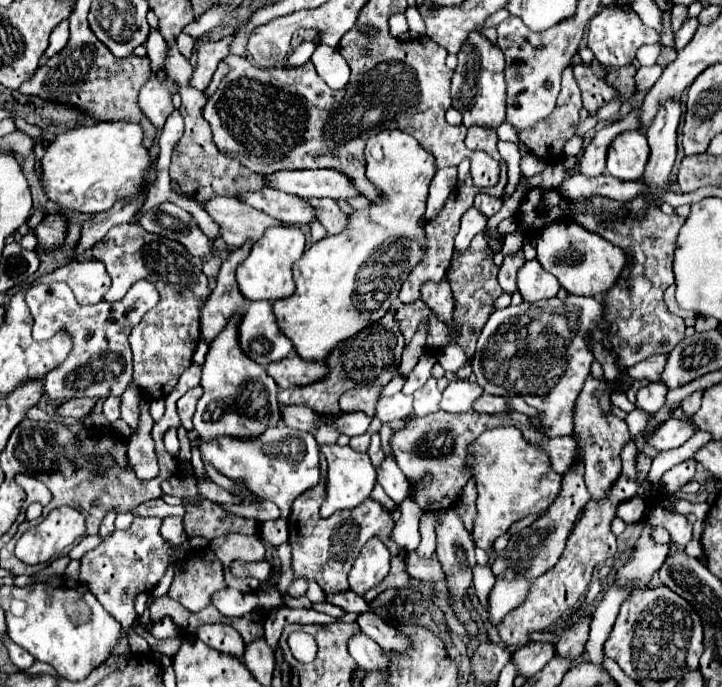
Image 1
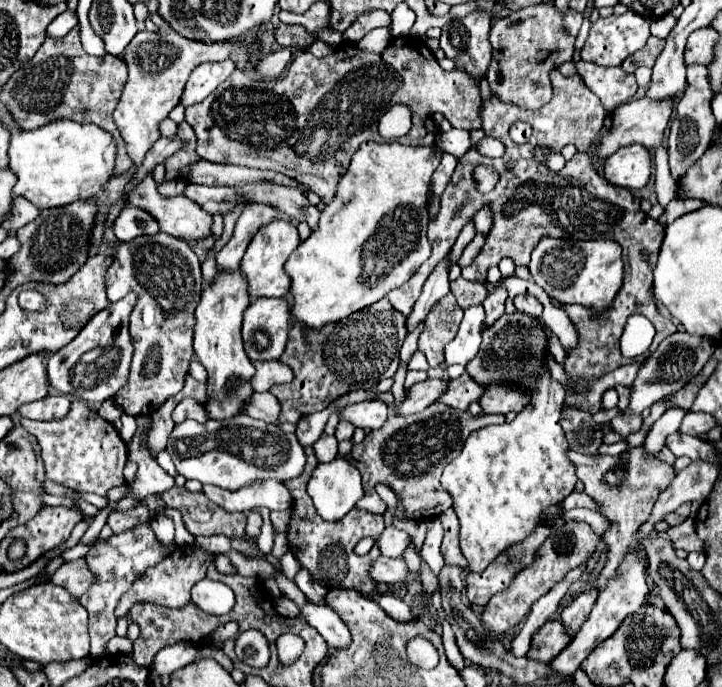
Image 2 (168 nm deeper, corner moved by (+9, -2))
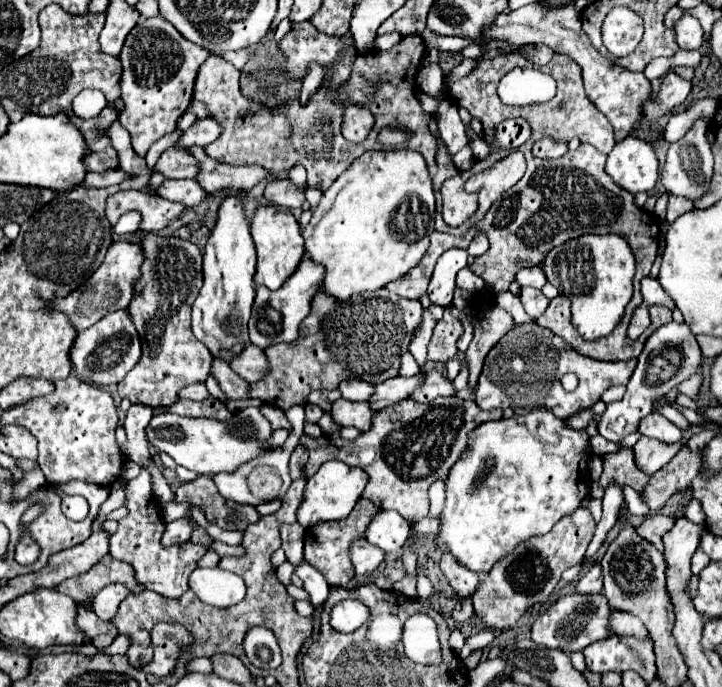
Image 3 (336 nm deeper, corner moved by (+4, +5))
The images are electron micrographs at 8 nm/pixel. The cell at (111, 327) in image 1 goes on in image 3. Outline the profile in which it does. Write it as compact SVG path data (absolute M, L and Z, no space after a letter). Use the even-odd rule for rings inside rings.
M116 310L106 314L100 322L90 326L84 332L76 334L76 340L70 348L70 364L72 372L82 380L96 386L114 386L118 384L126 372L134 368L140 360L140 338L136 326L128 314L128 310Z

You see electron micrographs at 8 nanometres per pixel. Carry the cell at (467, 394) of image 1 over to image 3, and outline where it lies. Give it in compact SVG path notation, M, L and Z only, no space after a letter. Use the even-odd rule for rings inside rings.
M422 372L412 378L404 378L404 376L390 378L382 384L376 384L376 392L374 392L374 398L370 398L370 406L374 406L374 410L382 410L394 402L410 398L410 394L418 390L422 384L424 384Z

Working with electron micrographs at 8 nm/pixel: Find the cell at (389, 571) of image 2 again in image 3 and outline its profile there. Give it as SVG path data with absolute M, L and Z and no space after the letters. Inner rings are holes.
M358 540L352 546L352 562L354 562L354 570L356 574L364 576L364 574L372 574L386 558L386 552L380 550L378 546L366 542L366 540Z

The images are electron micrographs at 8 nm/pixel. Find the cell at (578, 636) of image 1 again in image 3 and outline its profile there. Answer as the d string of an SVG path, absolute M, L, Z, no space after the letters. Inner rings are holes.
M592 566L576 584L578 594L600 594L602 592L602 574L600 566Z

